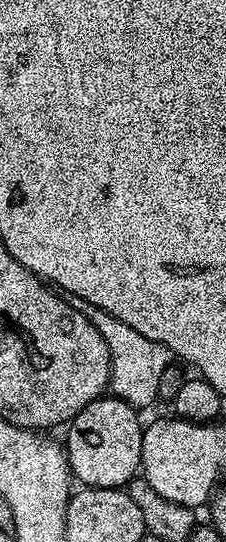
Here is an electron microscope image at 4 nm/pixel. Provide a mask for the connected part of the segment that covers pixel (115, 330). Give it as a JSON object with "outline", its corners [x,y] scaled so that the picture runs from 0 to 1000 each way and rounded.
{"outline":[[[310,544],[301,555],[314,570],[350,570],[350,577],[367,577],[367,585],[385,585],[385,592],[403,592],[403,600],[420,600],[420,607],[438,607],[438,622],[456,622],[456,629],[473,637],[482,653],[478,720],[513,734],[562,740],[584,751],[611,755],[659,751],[677,742],[695,744],[704,734],[690,720],[704,696],[770,668],[765,649],[743,648],[704,629],[668,629],[668,622],[633,622],[633,614],[597,614],[597,607],[580,607],[580,600],[491,585],[491,577],[438,570],[438,563],[403,563],[403,555],[367,555],[367,548]]]}

